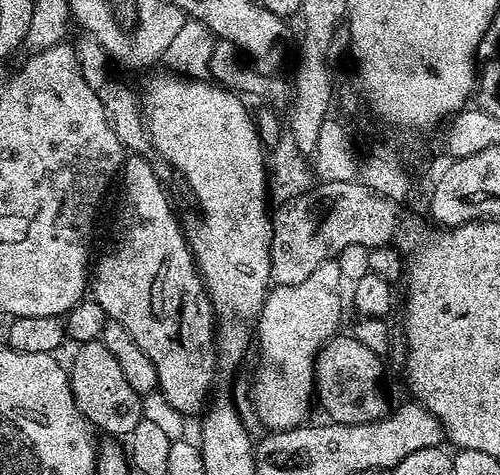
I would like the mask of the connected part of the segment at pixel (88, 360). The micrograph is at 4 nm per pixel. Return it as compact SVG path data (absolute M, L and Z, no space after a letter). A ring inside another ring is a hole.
M83 342L76 347L77 351L73 354L73 363L68 363L69 387L73 393L73 403L77 405L77 413L85 419L92 427L98 426L99 429L109 434L107 436L117 436L113 434L123 434L129 436L136 425L141 422L143 417L143 398L142 395L127 384L127 376L123 376L122 369L119 368L119 360L111 354L105 347L104 342Z

